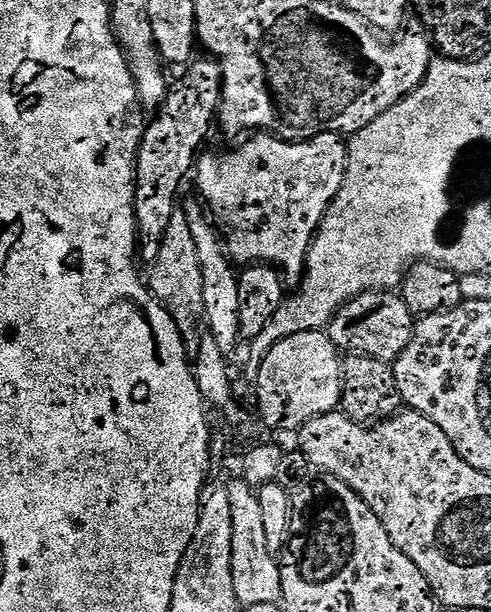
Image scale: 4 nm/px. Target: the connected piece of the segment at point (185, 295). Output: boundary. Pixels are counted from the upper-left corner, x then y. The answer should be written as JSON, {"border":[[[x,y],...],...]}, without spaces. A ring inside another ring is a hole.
{"border":[[[174,219],[172,227],[167,229],[158,248],[158,257],[148,269],[147,287],[153,293],[153,299],[169,313],[169,317],[177,325],[181,339],[186,342],[192,342],[197,336],[200,286],[201,267],[197,264],[197,251],[193,248],[189,225],[184,219]]]}

